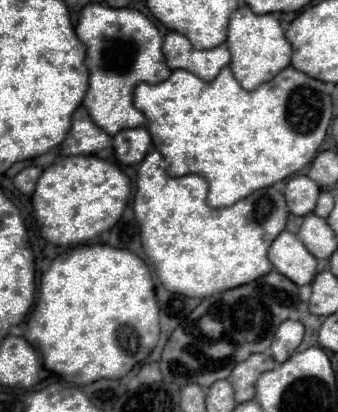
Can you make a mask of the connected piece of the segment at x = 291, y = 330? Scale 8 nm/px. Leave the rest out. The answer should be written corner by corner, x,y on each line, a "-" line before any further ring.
285,320
277,332
275,332
275,340
271,344
271,356
281,364
283,360
287,360
287,356
291,356
301,340
303,340
303,332
305,332
305,326
297,320

